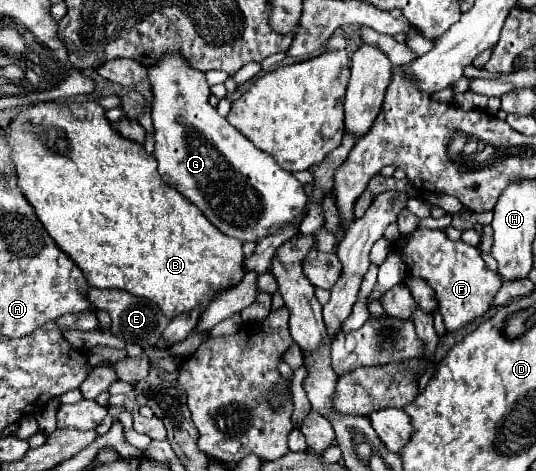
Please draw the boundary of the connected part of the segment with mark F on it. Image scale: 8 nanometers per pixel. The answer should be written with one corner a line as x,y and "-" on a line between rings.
416,227
416,231
394,243
394,251
400,255
408,277
420,277
436,291
438,309
448,331
458,331
466,323
480,319
490,309
496,291
502,287
500,275
486,267
476,247
466,245
464,241
450,241
444,231

